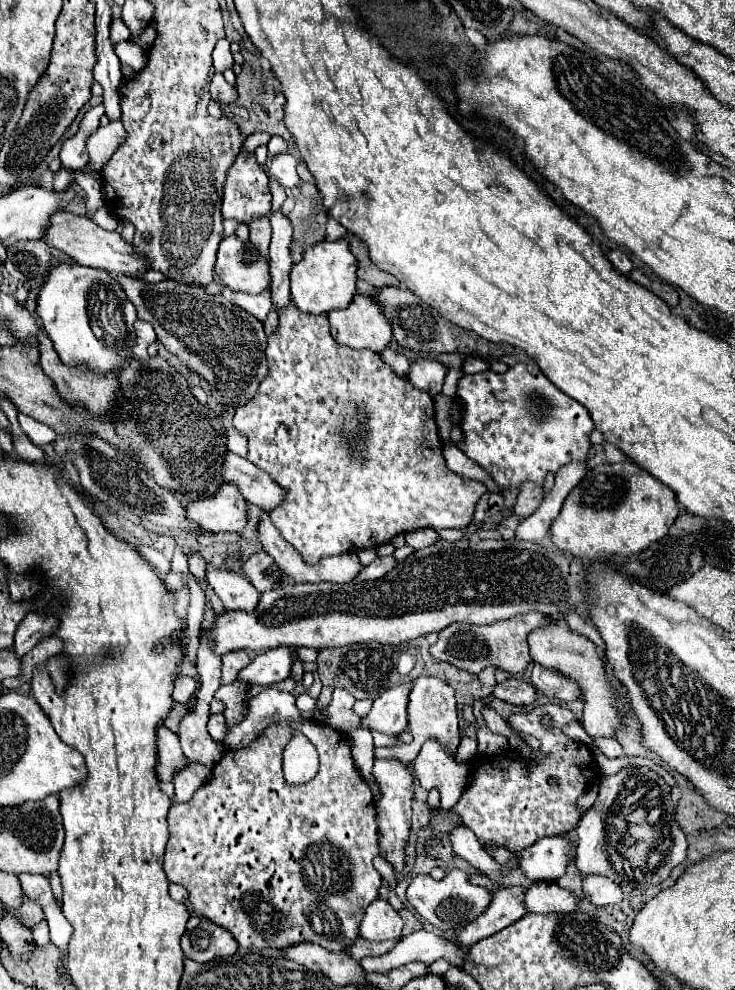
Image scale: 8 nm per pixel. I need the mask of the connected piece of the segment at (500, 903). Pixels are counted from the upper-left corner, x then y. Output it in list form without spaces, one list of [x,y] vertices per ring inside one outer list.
[[[504,886],[496,890],[492,904],[486,908],[484,914],[480,914],[474,922],[464,926],[456,934],[456,942],[460,946],[470,948],[478,940],[492,936],[494,932],[500,932],[502,928],[510,926],[512,922],[526,916],[524,906],[520,904],[520,892],[524,892],[524,886]]]

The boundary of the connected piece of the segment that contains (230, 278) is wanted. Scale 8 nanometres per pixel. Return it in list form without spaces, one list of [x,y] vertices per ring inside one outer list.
[[[228,236],[220,242],[216,276],[232,290],[258,294],[270,286],[268,260],[258,254],[250,242]]]

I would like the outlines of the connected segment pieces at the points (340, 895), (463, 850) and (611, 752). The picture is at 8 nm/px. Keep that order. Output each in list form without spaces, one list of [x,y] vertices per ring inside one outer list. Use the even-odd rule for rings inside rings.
[[[306,720],[306,722],[298,722],[298,724],[294,724],[294,722],[272,724],[254,740],[254,744],[248,744],[246,748],[238,748],[238,750],[228,750],[220,758],[220,762],[214,766],[210,782],[204,784],[202,788],[198,788],[194,792],[192,800],[188,800],[184,804],[176,804],[176,802],[172,804],[172,808],[168,812],[168,830],[170,830],[170,834],[168,834],[168,842],[166,842],[166,854],[164,854],[166,878],[174,884],[184,886],[190,892],[188,900],[198,918],[208,918],[208,920],[220,924],[222,928],[230,930],[234,934],[234,938],[238,940],[238,944],[248,950],[262,950],[262,948],[284,950],[284,948],[290,948],[292,944],[314,942],[330,952],[344,952],[352,946],[352,942],[356,942],[360,938],[358,928],[360,928],[364,910],[378,896],[378,890],[382,886],[382,876],[378,874],[378,870],[372,864],[374,856],[380,856],[376,806],[374,806],[372,792],[370,792],[366,780],[358,774],[358,770],[354,766],[354,760],[350,754],[350,740],[346,738],[346,734],[334,730],[326,724],[314,722],[314,720]],[[296,730],[302,732],[310,742],[314,742],[314,746],[318,750],[318,760],[320,760],[316,776],[304,784],[288,784],[284,778],[284,772],[282,772],[282,752]]]
[[[454,824],[450,830],[450,844],[452,850],[468,860],[476,870],[488,874],[488,876],[500,876],[500,864],[496,864],[496,860],[482,848],[480,840],[476,840],[474,832],[468,832],[468,828],[464,828],[464,824]]]
[[[591,737],[594,745],[607,757],[616,758],[623,756],[621,745],[615,739]]]

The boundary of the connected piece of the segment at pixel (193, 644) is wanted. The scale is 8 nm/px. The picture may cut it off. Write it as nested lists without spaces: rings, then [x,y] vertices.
[[[190,572],[188,575],[188,583],[190,587],[190,604],[186,620],[186,635],[188,637],[186,656],[193,663],[196,663],[196,653],[200,644],[200,626],[205,608],[205,596],[197,584],[195,577]]]

